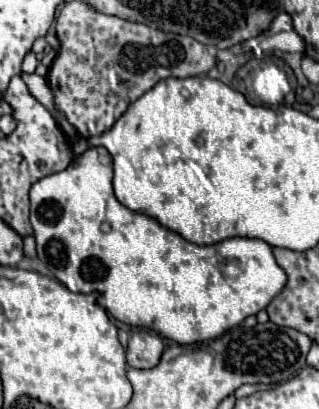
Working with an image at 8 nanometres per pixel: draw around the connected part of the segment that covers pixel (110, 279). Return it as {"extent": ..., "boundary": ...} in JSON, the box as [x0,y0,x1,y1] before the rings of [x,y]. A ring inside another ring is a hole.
{"extent":[30,147,286,345],"boundary":[[[90,147],[88,151],[84,151],[82,155],[78,155],[70,167],[66,167],[60,173],[52,173],[48,177],[42,177],[40,181],[36,181],[30,189],[30,223],[34,229],[34,237],[36,237],[36,251],[38,251],[38,259],[46,265],[46,269],[60,281],[64,283],[70,291],[76,293],[92,293],[98,291],[102,297],[98,299],[98,303],[112,313],[112,317],[116,317],[122,323],[128,325],[136,325],[136,327],[148,327],[156,333],[160,333],[166,339],[176,341],[178,345],[192,345],[198,341],[210,341],[216,339],[218,335],[222,335],[226,329],[236,327],[238,323],[242,323],[246,317],[256,315],[260,309],[266,309],[270,299],[274,299],[274,295],[278,295],[278,291],[282,291],[282,287],[286,285],[286,273],[284,269],[276,263],[274,255],[272,255],[272,247],[262,241],[262,239],[248,239],[248,237],[232,237],[232,239],[224,239],[220,243],[214,245],[196,245],[186,241],[184,237],[180,237],[178,233],[166,229],[164,225],[160,225],[156,219],[144,215],[144,213],[136,213],[130,211],[128,207],[124,207],[122,203],[118,203],[118,199],[114,197],[112,191],[112,157],[104,147]]]}

